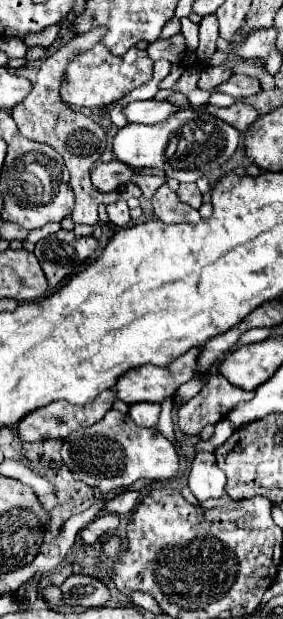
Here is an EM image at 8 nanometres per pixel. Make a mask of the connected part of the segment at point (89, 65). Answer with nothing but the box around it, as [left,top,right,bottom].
[60,45,152,109]

